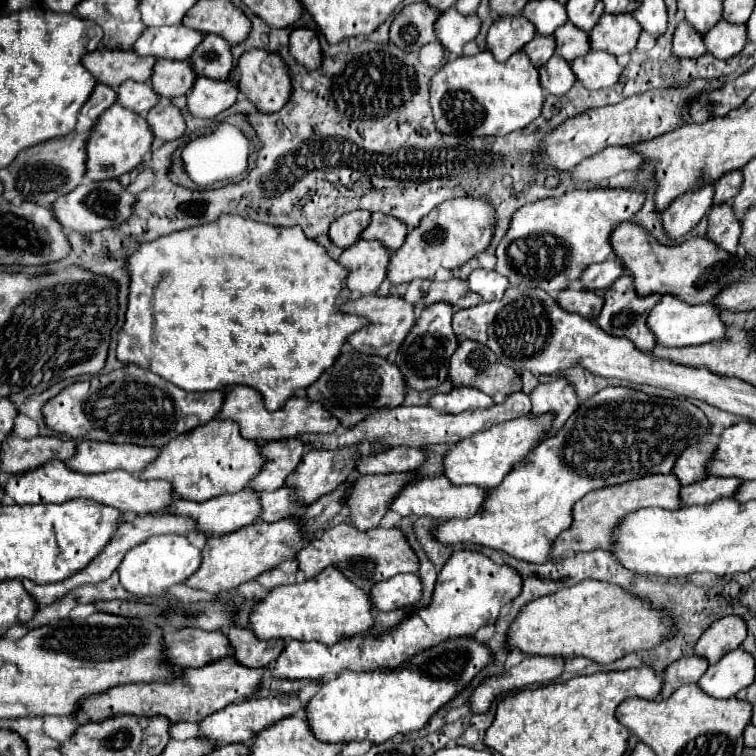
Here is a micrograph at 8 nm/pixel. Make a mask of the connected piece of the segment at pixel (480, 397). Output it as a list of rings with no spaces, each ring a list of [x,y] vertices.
[[[467,386],[461,388],[453,388],[447,394],[433,394],[429,398],[429,406],[435,406],[437,410],[445,410],[445,412],[463,412],[469,408],[489,408],[495,402],[483,394],[481,390],[473,390]]]

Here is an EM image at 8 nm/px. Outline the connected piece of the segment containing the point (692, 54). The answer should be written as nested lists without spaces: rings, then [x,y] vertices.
[[[687,22],[677,24],[677,28],[673,32],[671,50],[677,58],[697,58],[697,56],[705,54],[701,34],[697,30],[693,30]]]

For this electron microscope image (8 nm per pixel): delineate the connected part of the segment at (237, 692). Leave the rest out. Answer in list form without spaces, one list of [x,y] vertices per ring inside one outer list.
[[[233,656],[211,662],[203,668],[187,668],[185,674],[173,682],[149,682],[137,686],[115,686],[105,694],[95,694],[81,704],[81,712],[77,712],[75,720],[79,724],[99,722],[109,716],[119,714],[135,714],[135,716],[167,716],[173,722],[203,722],[209,714],[227,708],[229,704],[241,702],[243,698],[251,698],[255,690],[261,686],[261,678],[269,668],[249,670],[241,666]]]

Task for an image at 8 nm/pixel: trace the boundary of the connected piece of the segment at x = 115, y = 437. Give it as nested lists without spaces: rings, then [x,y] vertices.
[[[125,366],[109,374],[97,374],[89,380],[75,382],[51,398],[43,408],[45,424],[69,438],[107,440],[117,444],[165,446],[175,436],[207,424],[221,410],[225,390],[217,392],[183,392],[161,376],[141,366]]]

